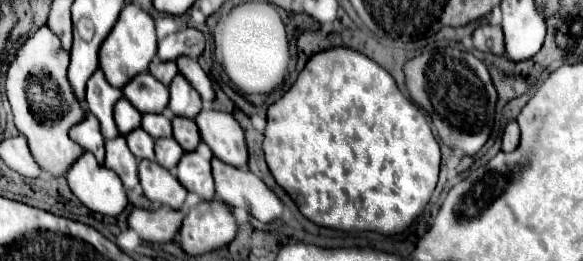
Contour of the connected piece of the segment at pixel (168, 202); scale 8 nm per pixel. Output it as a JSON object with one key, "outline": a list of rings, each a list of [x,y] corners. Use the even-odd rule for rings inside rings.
{"outline":[[[141,160],[139,162],[139,180],[141,180],[145,196],[151,202],[165,204],[171,210],[181,210],[185,206],[187,190],[169,170],[159,166],[157,162]]]}

